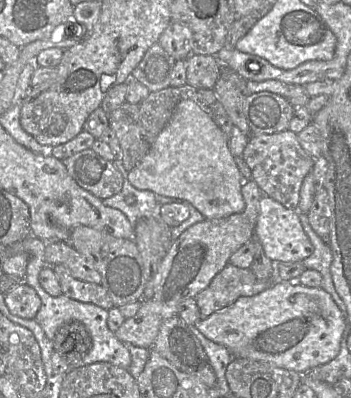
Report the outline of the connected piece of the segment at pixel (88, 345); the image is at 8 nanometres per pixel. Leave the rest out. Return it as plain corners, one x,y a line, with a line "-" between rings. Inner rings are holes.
68,320
56,331
54,350
68,365
81,361
91,350
93,341
86,326
78,320

